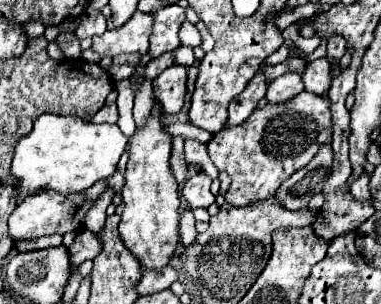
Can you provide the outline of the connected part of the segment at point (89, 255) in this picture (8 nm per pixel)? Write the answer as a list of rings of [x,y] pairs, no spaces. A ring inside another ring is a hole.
[[[85,229],[83,233],[77,235],[75,247],[71,247],[71,265],[78,267],[83,261],[93,259],[99,251],[101,251],[101,241],[97,239],[95,233]]]

